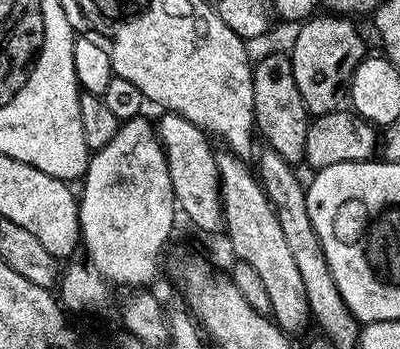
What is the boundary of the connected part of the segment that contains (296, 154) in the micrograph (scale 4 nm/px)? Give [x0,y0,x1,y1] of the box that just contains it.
[251,51,309,166]

